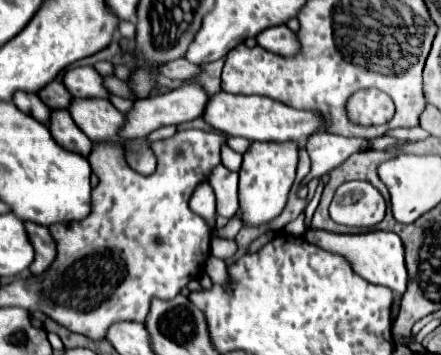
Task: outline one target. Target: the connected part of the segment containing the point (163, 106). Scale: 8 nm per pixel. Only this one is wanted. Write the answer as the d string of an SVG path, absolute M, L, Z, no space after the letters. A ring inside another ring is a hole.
M190 80L182 86L178 86L176 90L172 92L166 92L166 94L160 94L160 96L148 96L148 98L140 98L134 102L134 108L132 108L132 114L126 116L128 122L126 122L126 130L122 132L124 138L142 138L142 136L148 136L152 130L160 128L160 126L168 126L168 124L184 124L184 122L190 122L198 116L204 114L204 108L208 104L208 92L204 90L202 84L198 84L196 80Z

